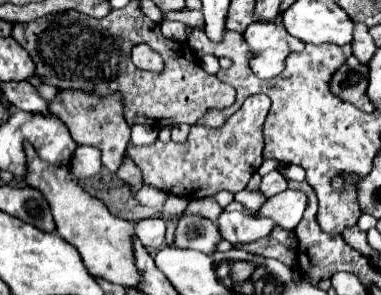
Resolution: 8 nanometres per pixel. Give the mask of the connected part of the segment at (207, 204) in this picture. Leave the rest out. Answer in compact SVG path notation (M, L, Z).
M201 198L201 200L193 200L189 204L189 208L185 210L185 214L191 214L191 212L203 212L203 216L207 216L209 220L215 220L221 216L223 208L213 200L213 198Z

